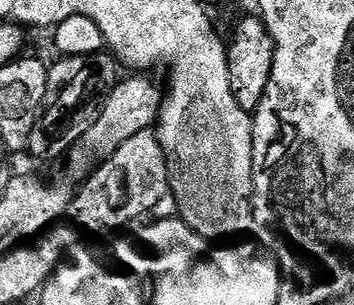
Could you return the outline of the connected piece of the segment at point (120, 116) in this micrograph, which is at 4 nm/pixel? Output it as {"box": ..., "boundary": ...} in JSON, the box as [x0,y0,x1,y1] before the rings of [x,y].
{"box":[67,73,163,177],"boundary":[[[137,73],[134,79],[122,78],[114,86],[113,90],[105,96],[101,109],[101,116],[83,133],[83,137],[73,147],[67,157],[70,163],[69,171],[73,175],[88,177],[123,145],[123,141],[128,141],[130,137],[135,137],[135,133],[148,131],[157,122],[157,116],[161,113],[161,100],[163,91],[156,87],[149,79],[144,79],[144,74]]]}

